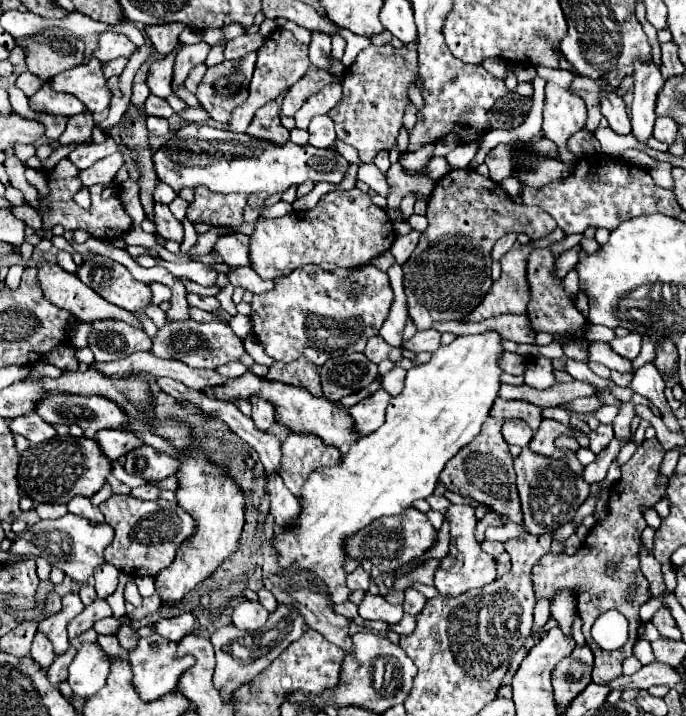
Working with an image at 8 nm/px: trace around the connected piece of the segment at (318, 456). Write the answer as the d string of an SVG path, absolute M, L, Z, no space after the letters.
M290 433L282 443L282 469L280 477L284 485L298 495L304 479L318 467L336 465L340 459L340 451L332 445L326 445L318 435L296 435Z

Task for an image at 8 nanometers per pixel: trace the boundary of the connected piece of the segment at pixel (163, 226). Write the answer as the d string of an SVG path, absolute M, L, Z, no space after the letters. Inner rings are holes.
M156 203L154 207L156 211L156 217L154 217L154 223L156 223L156 229L160 235L164 235L164 239L170 239L170 241L176 241L176 243L182 243L184 239L184 229L182 229L182 223L170 213L168 205L162 205L162 203Z

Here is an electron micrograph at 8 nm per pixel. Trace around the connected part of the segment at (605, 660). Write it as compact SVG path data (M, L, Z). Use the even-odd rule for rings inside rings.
M644 439L644 443L636 449L632 459L622 467L622 479L610 487L610 499L608 499L608 519L600 521L596 527L590 529L582 549L568 557L566 553L560 555L544 555L534 569L532 569L532 581L536 597L552 599L558 589L568 589L576 597L576 609L582 617L584 625L584 637L588 647L594 653L594 663L598 663L598 683L608 683L616 675L622 673L622 661L632 655L632 647L638 639L638 627L640 627L640 615L638 609L642 603L650 599L648 581L644 579L640 571L640 535L646 527L646 519L642 515L642 507L654 507L664 495L668 487L668 479L660 477L660 463L664 457L664 449L658 443L658 439ZM616 563L616 573L606 575L606 565ZM630 587L636 587L636 593L630 593ZM608 609L618 609L630 623L630 637L624 647L616 651L604 651L600 649L592 637L590 629L598 615L606 613Z

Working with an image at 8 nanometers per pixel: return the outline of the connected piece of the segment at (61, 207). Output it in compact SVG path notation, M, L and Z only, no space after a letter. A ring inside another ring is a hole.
M78 177L64 179L64 181L58 181L58 183L48 183L48 187L50 187L50 195L48 195L46 199L40 199L42 203L46 203L46 205L50 207L50 211L42 217L42 221L44 221L44 227L42 227L42 229L46 229L46 231L50 231L54 225L62 225L64 229L70 229L70 231L84 229L84 231L88 231L90 235L94 235L94 237L98 237L98 239L102 239L102 241L112 241L112 239L116 239L116 237L122 237L122 235L130 229L130 225L132 225L132 219L126 215L118 193L112 195L110 199L102 199L102 197L100 197L104 185L92 185L92 187L88 187L88 191L90 191L90 201L92 201L92 205L90 205L88 209L82 209L82 207L76 205L76 201L74 201L74 195L76 195L80 189L84 189Z

